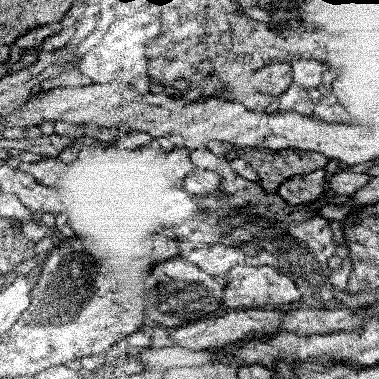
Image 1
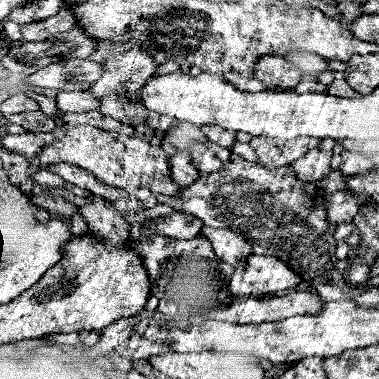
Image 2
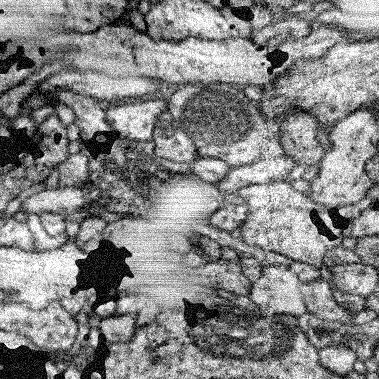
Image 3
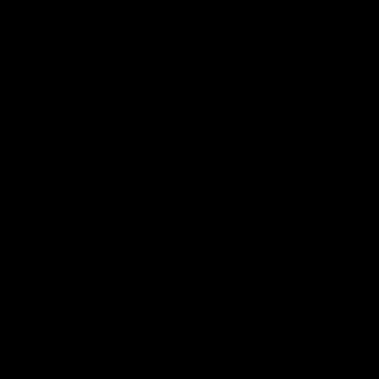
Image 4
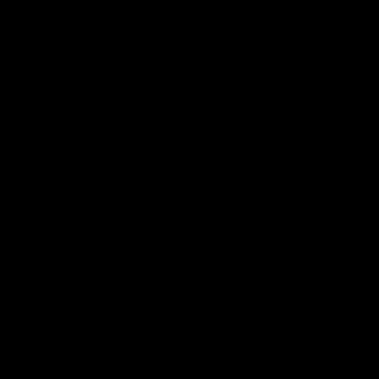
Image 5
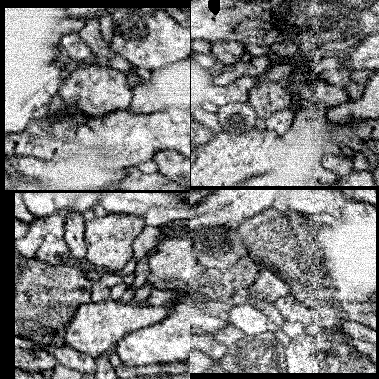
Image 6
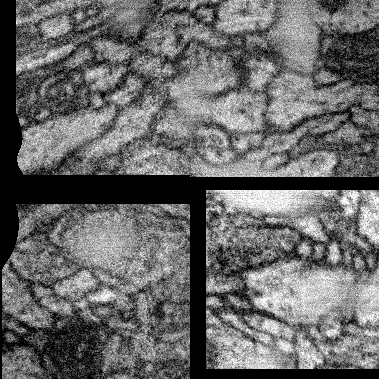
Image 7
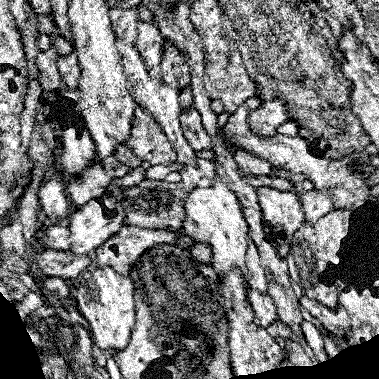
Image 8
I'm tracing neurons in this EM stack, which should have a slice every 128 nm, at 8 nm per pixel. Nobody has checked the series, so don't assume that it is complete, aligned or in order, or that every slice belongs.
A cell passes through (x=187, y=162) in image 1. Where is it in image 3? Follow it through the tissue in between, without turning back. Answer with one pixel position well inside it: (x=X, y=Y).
(x=226, y=218)

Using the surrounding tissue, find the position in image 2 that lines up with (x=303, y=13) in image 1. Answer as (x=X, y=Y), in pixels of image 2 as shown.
(x=330, y=12)

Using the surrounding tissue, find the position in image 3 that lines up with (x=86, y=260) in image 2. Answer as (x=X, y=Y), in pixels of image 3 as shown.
(x=318, y=121)

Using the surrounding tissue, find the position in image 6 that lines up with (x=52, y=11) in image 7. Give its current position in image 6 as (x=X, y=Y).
(x=212, y=50)

